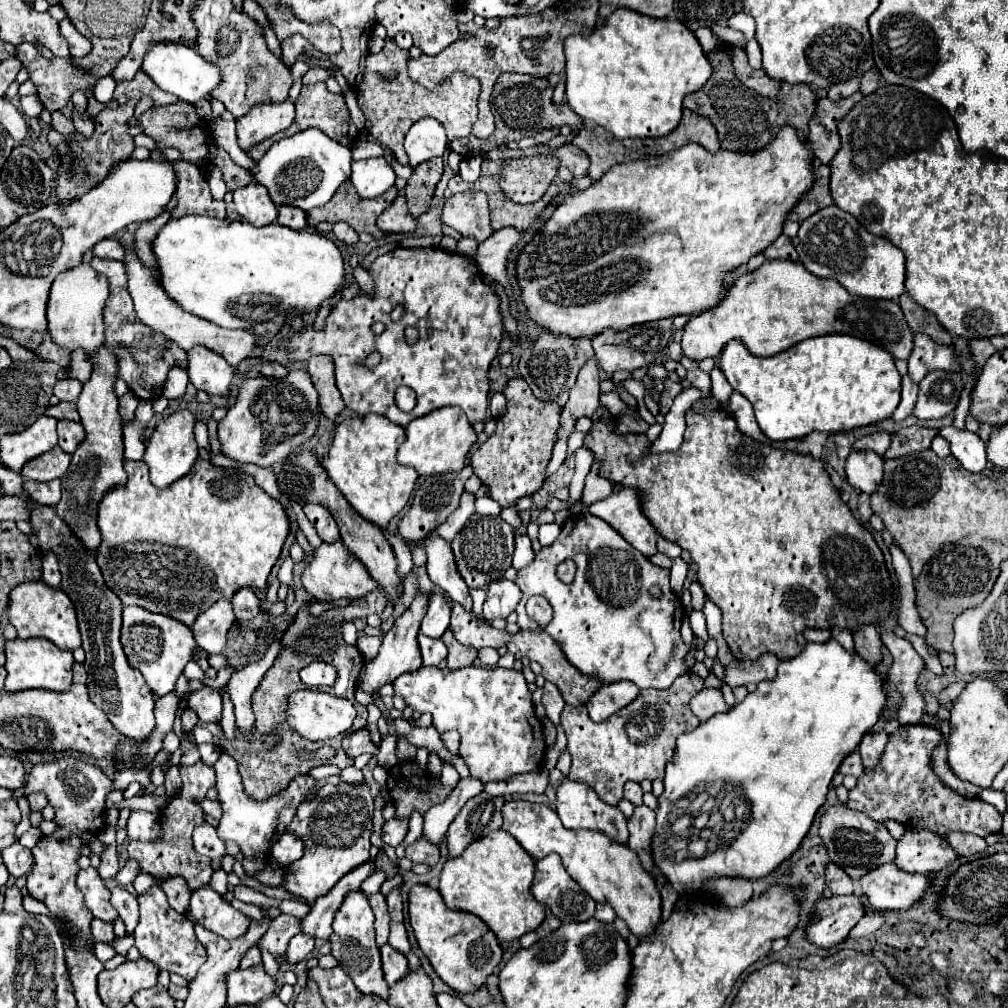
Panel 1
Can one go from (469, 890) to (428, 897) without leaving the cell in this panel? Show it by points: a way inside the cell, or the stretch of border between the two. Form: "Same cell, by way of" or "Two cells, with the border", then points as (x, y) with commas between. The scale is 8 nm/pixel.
Two cells, with the border (438, 889), (439, 893), (443, 896), (444, 904), (447, 904), (448, 908), (460, 909), (462, 912), (475, 914), (477, 917), (481, 917), (488, 925)

